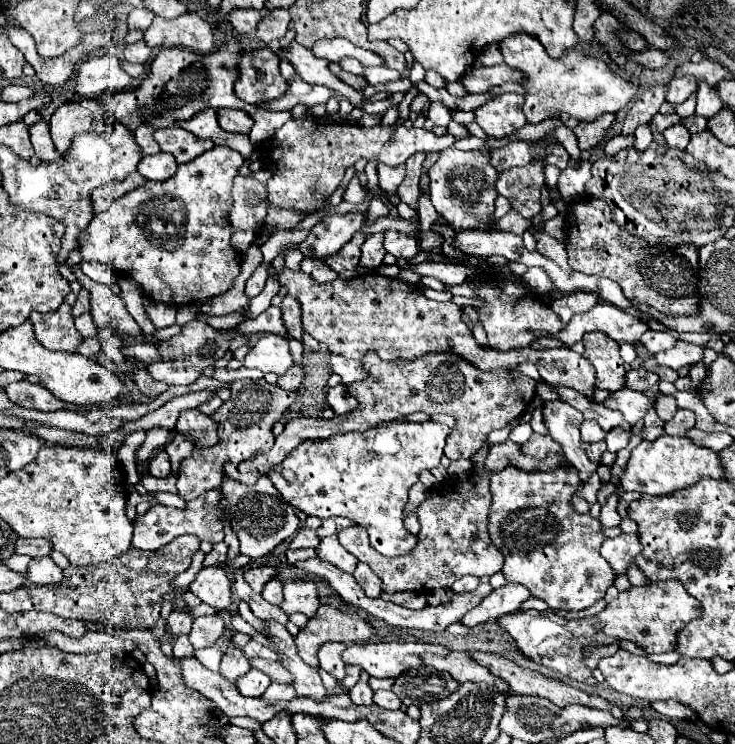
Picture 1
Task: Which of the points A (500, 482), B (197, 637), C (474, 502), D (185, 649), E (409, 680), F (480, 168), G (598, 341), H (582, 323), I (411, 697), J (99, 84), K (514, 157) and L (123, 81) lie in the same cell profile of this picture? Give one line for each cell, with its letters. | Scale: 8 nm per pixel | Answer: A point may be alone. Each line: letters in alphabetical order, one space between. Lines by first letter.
A
B
C
D
E I
F
G
H
J L
K

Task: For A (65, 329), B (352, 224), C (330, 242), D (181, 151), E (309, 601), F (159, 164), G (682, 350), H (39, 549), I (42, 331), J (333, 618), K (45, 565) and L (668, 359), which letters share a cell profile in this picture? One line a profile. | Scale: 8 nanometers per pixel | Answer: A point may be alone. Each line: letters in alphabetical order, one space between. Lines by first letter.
A I
B C
D
E
F
G L
H
J
K

